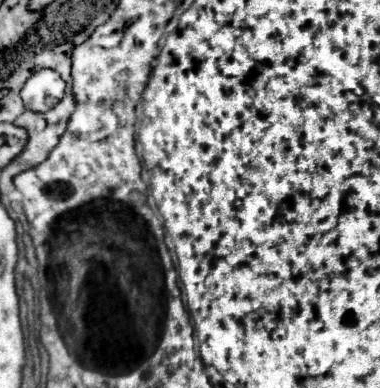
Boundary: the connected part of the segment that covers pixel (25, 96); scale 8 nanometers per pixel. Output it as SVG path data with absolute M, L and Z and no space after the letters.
M42 69L26 81L20 97L30 111L46 113L54 109L54 105L64 97L64 89L66 89L66 83L56 71Z

